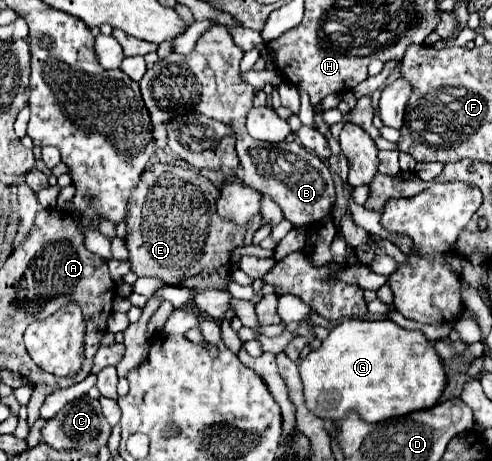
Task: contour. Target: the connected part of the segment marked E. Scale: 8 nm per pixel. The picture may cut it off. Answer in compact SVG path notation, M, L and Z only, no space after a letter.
M158 163L158 165L152 165L148 171L144 171L128 201L126 247L130 251L132 271L138 277L156 277L164 281L166 285L188 287L194 293L200 293L206 289L228 289L228 283L232 281L230 253L236 247L244 247L252 243L254 233L262 227L262 213L254 215L248 225L236 225L234 221L218 215L216 211L218 197L220 197L220 191L194 169Z

